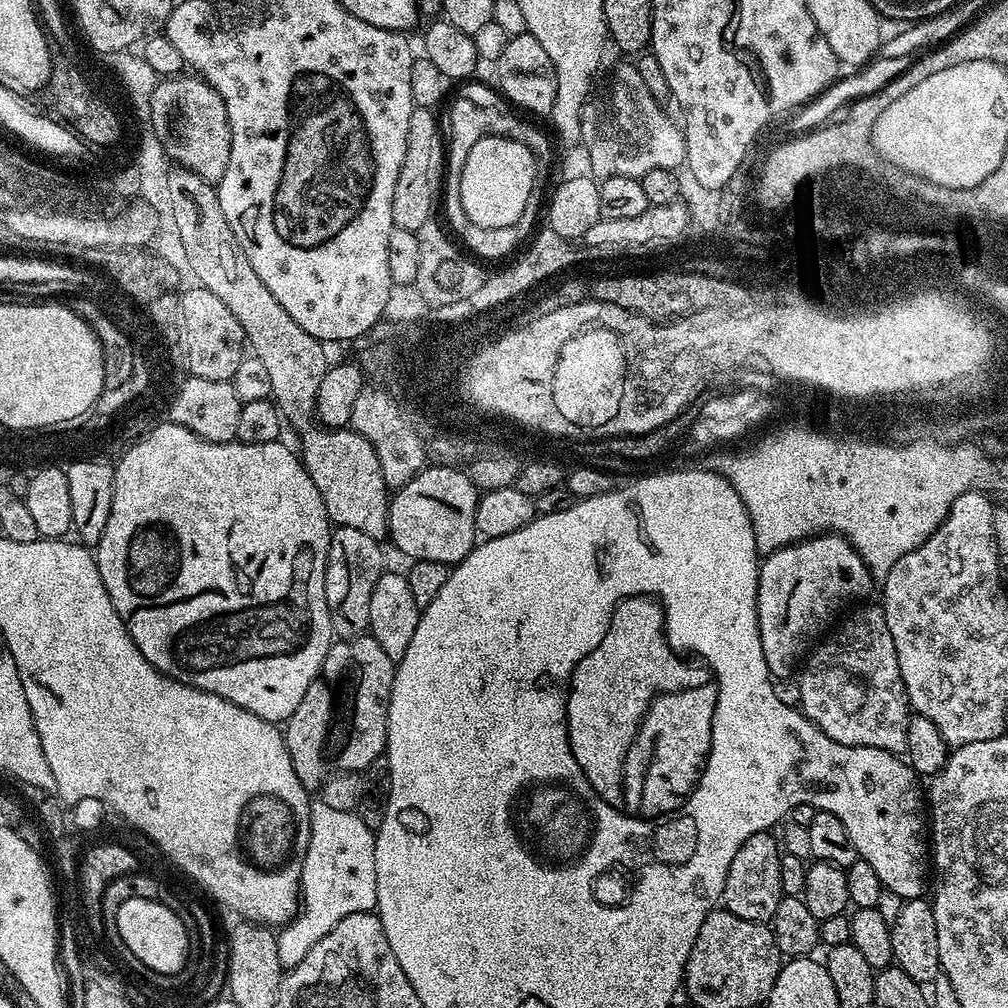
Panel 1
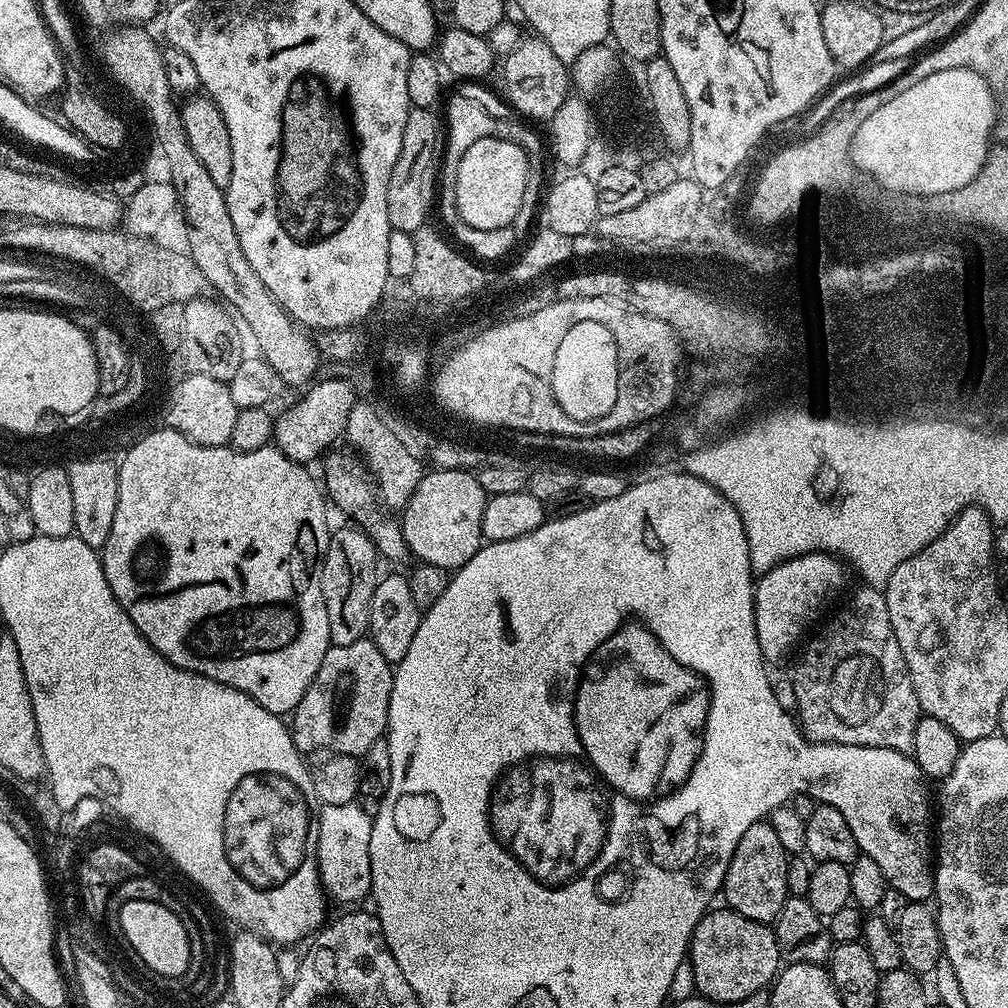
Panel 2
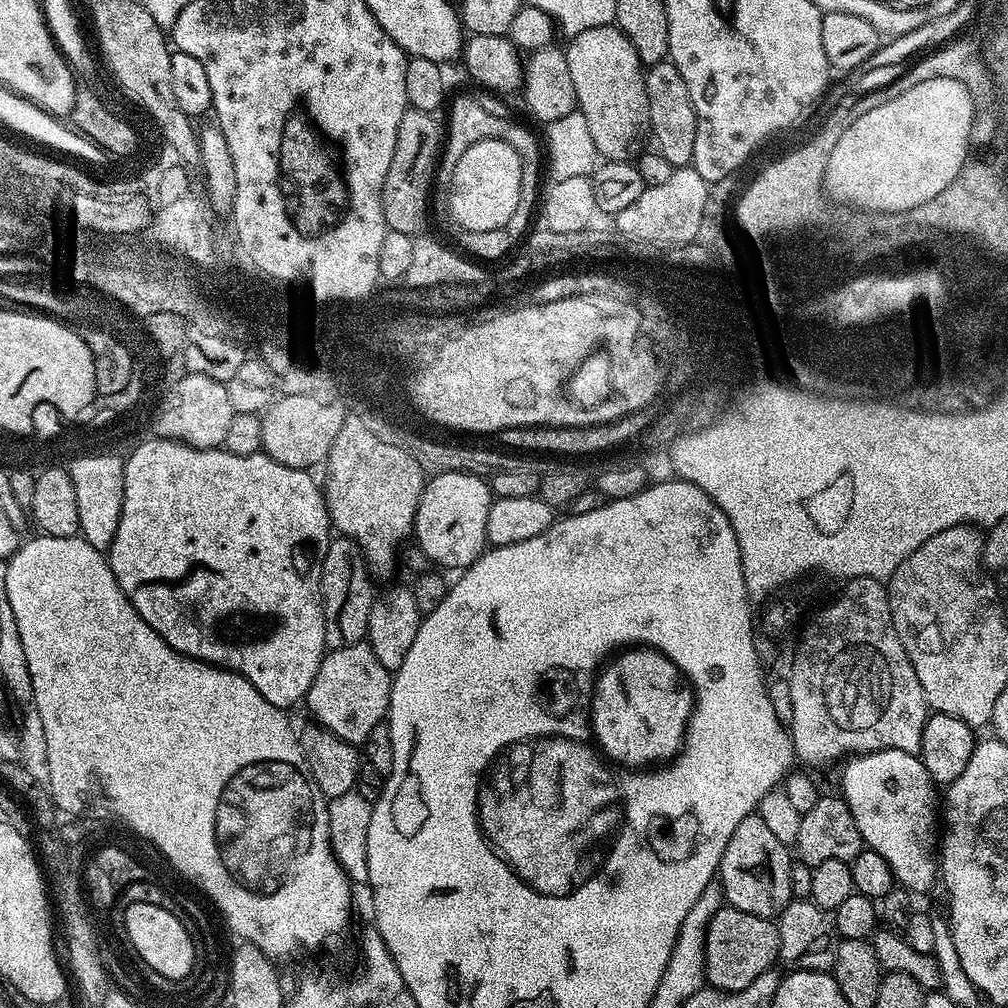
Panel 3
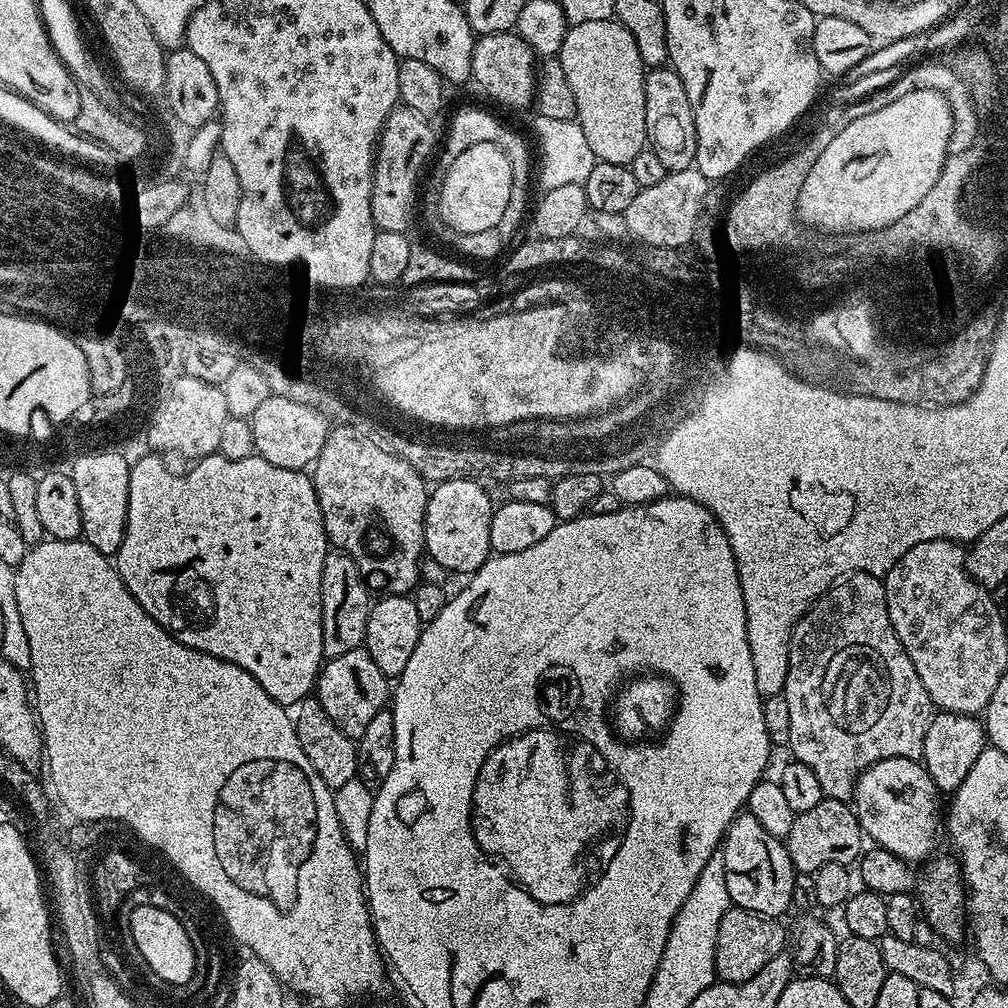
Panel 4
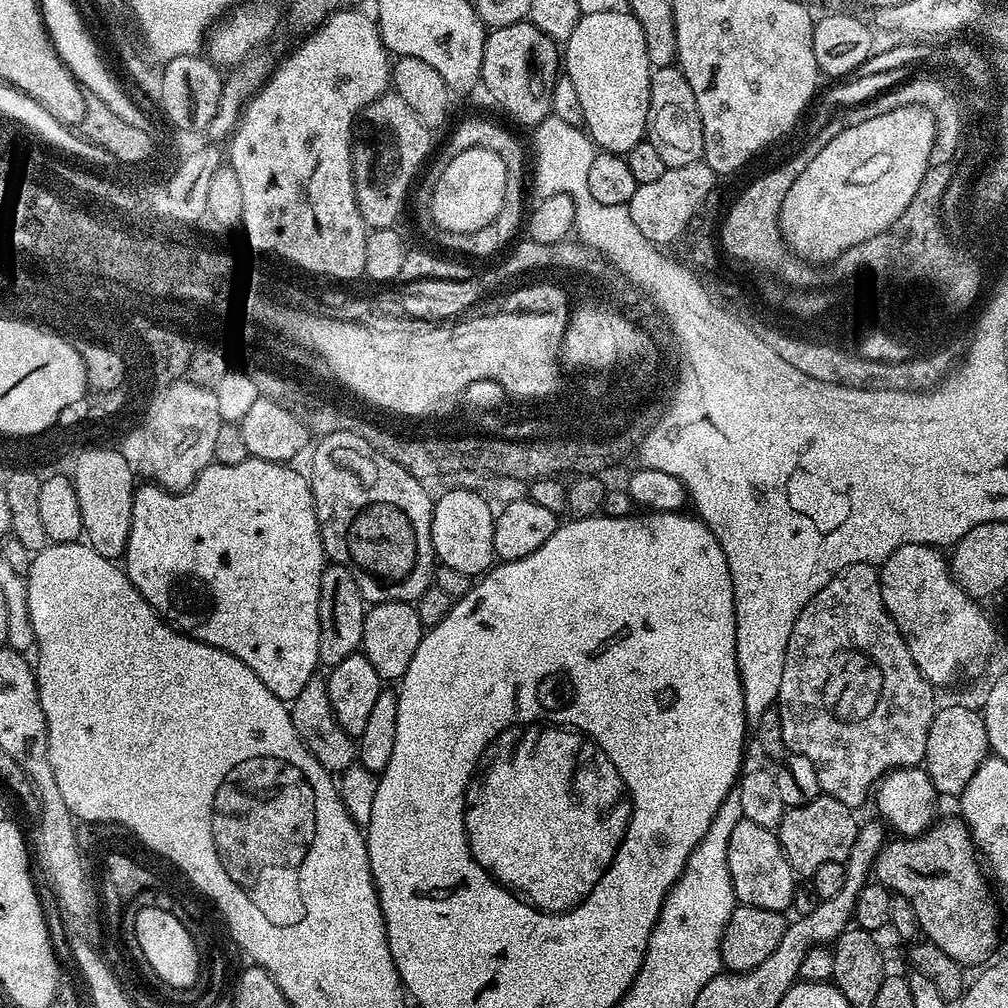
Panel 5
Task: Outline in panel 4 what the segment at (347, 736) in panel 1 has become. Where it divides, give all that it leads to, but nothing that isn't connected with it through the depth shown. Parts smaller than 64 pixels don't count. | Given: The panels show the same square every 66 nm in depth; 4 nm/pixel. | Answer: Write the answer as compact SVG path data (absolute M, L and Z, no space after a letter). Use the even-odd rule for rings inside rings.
M363 647L355 648L348 651L347 654L338 654L331 657L321 667L319 676L316 677L316 687L314 695L320 701L322 710L326 710L328 717L338 725L343 732L351 740L359 741L362 734L366 734L366 726L370 726L374 714L385 711L386 705L390 700L390 680L382 674L382 670L378 670L374 658L370 658L370 654Z

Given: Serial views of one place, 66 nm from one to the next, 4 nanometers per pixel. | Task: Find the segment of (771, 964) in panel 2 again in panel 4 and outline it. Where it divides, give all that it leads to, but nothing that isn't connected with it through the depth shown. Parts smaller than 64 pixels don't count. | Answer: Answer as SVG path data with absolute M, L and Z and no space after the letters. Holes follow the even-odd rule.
M730 906L726 910L726 914L722 914L722 922L718 926L717 977L726 984L741 984L754 978L754 974L758 974L758 970L762 970L762 966L766 966L766 962L770 962L770 958L785 951L786 928L785 925L783 928L780 923L779 919L771 916L754 914L745 908Z

